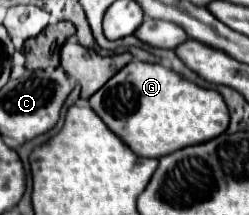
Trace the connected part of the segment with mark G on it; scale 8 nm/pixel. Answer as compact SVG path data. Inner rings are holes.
M132 61L118 71L90 99L90 107L104 125L138 155L158 159L194 143L210 141L228 129L228 109L218 91L202 89L172 69Z

